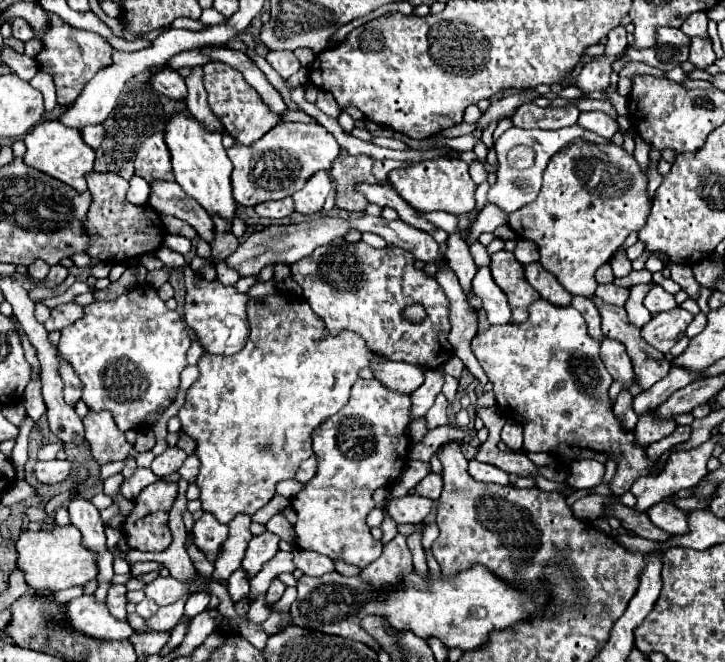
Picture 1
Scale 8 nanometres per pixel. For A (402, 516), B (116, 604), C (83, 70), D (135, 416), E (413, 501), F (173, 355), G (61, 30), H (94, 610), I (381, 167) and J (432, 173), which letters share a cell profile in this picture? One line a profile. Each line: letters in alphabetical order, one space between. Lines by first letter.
A E
B
C G
D F
H
I
J

